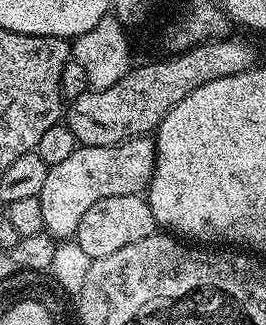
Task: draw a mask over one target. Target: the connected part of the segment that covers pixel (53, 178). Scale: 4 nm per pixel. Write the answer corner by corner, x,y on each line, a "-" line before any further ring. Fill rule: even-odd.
144,135
132,136
121,144
111,146
91,146
90,148
79,146
64,162
50,164
49,173
43,182
43,190
40,194
45,231
58,242
76,237
83,214
87,214
87,210
91,210
95,202
100,202
102,198
119,198
119,194
135,196
144,193
149,187
149,179
153,176
156,161
157,145
148,135

